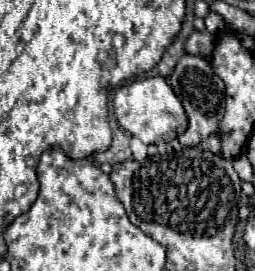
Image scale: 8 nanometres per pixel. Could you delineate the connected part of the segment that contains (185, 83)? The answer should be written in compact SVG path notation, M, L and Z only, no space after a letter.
M184 55L178 59L172 75L168 77L168 83L172 87L172 91L176 93L176 97L182 101L184 111L188 115L188 129L178 137L178 141L182 145L194 147L198 145L202 139L214 135L218 131L218 123L222 119L224 113L224 101L226 101L226 91L224 91L224 83L222 79L212 71L208 59L204 57L196 57L196 55Z

